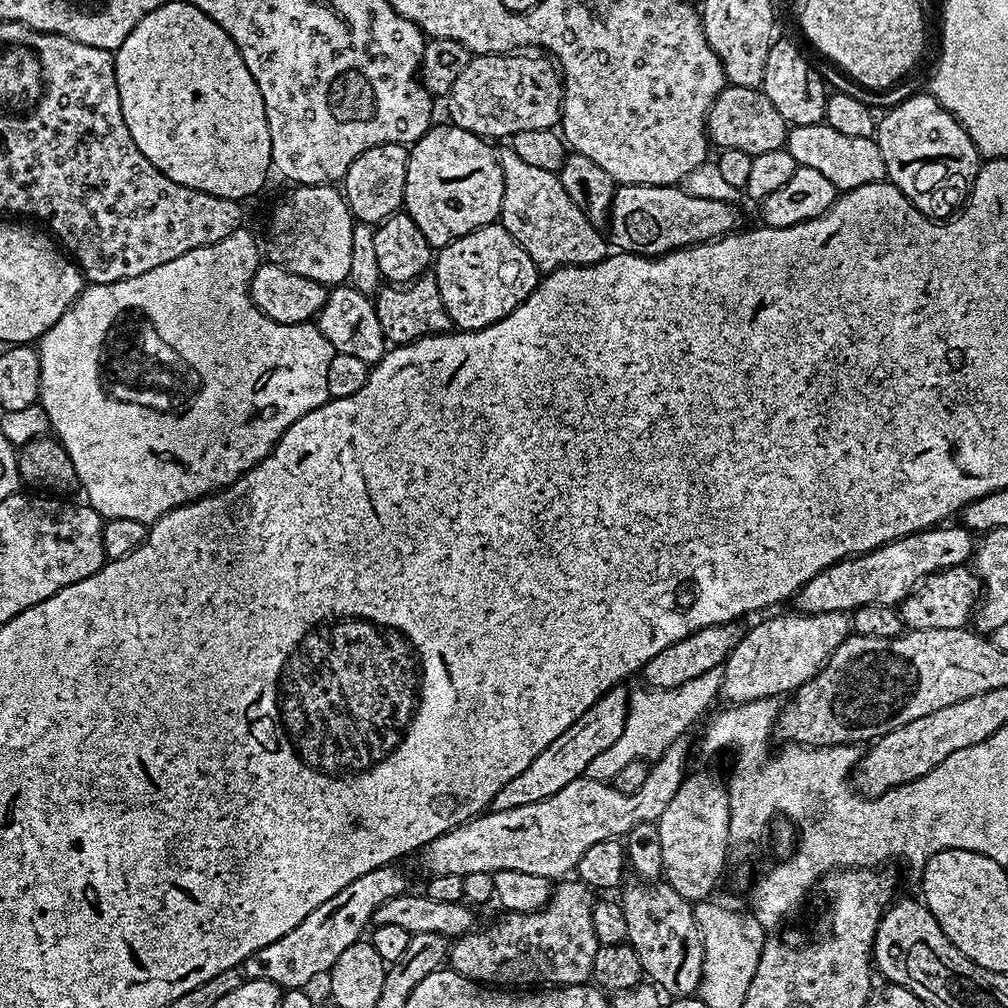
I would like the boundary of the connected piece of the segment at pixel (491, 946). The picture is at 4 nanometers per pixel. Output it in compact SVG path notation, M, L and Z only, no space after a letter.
M564 878L559 881L552 889L552 899L544 905L538 912L504 912L501 920L497 924L492 924L489 928L477 927L468 932L465 936L455 937L451 941L448 949L447 967L453 972L462 974L462 978L470 978L476 984L485 986L503 986L508 990L528 990L533 986L567 986L570 984L583 984L591 977L592 967L594 966L594 954L600 949L600 943L594 934L594 918L592 917L592 905L594 903L593 889L589 888L583 880L579 878Z

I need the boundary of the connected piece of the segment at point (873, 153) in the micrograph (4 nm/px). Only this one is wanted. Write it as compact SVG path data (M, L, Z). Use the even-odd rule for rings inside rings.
M823 122L810 126L789 127L786 147L790 154L794 154L797 166L822 170L822 175L829 182L834 182L837 193L840 194L854 190L858 186L879 184L888 175L886 162L882 162L882 150L878 150L873 137L853 138Z

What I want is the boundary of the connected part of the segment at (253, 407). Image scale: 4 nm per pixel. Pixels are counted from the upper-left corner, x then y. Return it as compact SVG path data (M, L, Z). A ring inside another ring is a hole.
M241 226L234 230L222 242L214 242L210 246L202 246L182 254L182 258L174 258L174 262L162 262L162 266L154 266L154 270L146 270L146 274L138 274L134 278L126 278L122 282L109 284L88 284L80 293L78 299L68 307L46 330L38 341L40 354L40 398L39 405L46 410L48 422L55 439L68 451L74 469L77 470L79 487L85 492L87 503L101 518L117 520L118 518L134 518L134 522L153 525L163 518L167 512L180 508L195 500L200 500L219 489L227 488L235 480L240 479L245 472L250 471L255 464L262 462L276 447L278 438L302 414L310 414L310 410L318 410L329 400L326 374L330 374L330 362L333 358L330 342L316 327L315 323L279 324L254 306L252 297L248 294L248 284L252 275L262 263L262 248L256 245L256 240L247 232L247 227ZM158 335L172 349L158 340ZM165 372L168 376L176 376L172 381L159 376Z

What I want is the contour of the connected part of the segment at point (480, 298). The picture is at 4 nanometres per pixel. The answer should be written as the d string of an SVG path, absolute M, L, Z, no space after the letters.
M497 222L460 236L439 249L434 256L434 278L453 325L460 330L475 330L513 312L536 289L538 269L530 254Z

